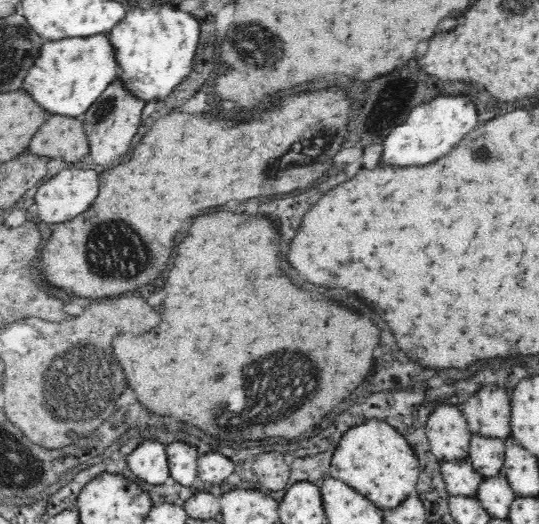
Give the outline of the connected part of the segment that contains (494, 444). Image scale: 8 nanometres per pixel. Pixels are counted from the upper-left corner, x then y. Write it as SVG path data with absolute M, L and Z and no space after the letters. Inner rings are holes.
M473 435L468 461L483 480L491 480L502 473L505 459L505 441Z

